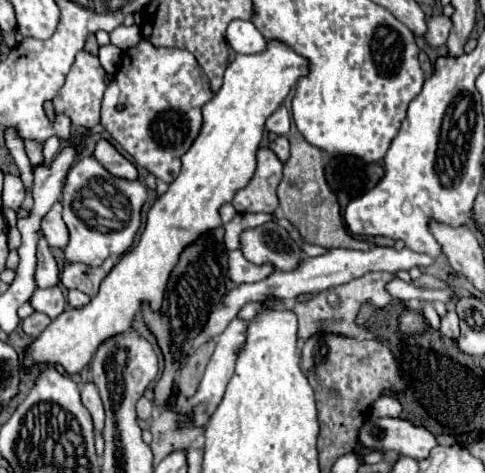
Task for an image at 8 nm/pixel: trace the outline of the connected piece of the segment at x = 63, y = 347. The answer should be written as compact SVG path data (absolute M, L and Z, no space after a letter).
M268 40L266 50L260 54L236 54L232 64L226 68L224 84L220 92L204 106L204 126L188 154L182 158L182 170L178 178L168 186L168 192L160 196L154 206L148 212L148 224L142 232L138 246L126 252L120 262L114 266L114 270L104 278L98 296L92 298L92 302L84 308L68 308L64 314L52 320L52 324L38 336L38 340L30 346L30 350L24 356L24 368L30 364L62 364L68 374L80 372L84 366L90 364L92 354L104 338L110 338L112 334L120 334L130 330L136 310L140 310L142 302L150 302L152 310L160 308L160 302L164 298L164 286L168 284L168 274L172 272L172 266L176 266L176 258L180 256L180 250L196 238L196 234L202 234L204 230L212 230L212 226L220 226L220 206L230 202L236 190L240 186L246 186L256 170L256 152L262 140L264 122L268 116L272 116L288 96L288 92L296 86L296 82L308 74L308 60L300 54L296 54L288 44L280 40Z

